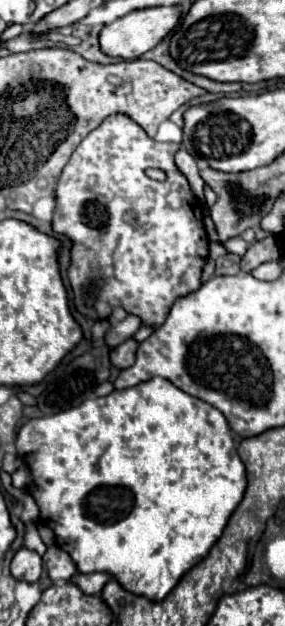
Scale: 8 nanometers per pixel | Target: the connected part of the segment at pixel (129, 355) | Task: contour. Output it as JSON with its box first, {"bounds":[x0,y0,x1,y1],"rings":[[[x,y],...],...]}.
{"bounds":[110,338,138,370],"rings":[[[128,338],[124,340],[120,346],[116,346],[110,354],[110,360],[116,368],[124,370],[124,368],[130,368],[136,360],[136,350],[138,350],[138,342],[134,338]]]}

